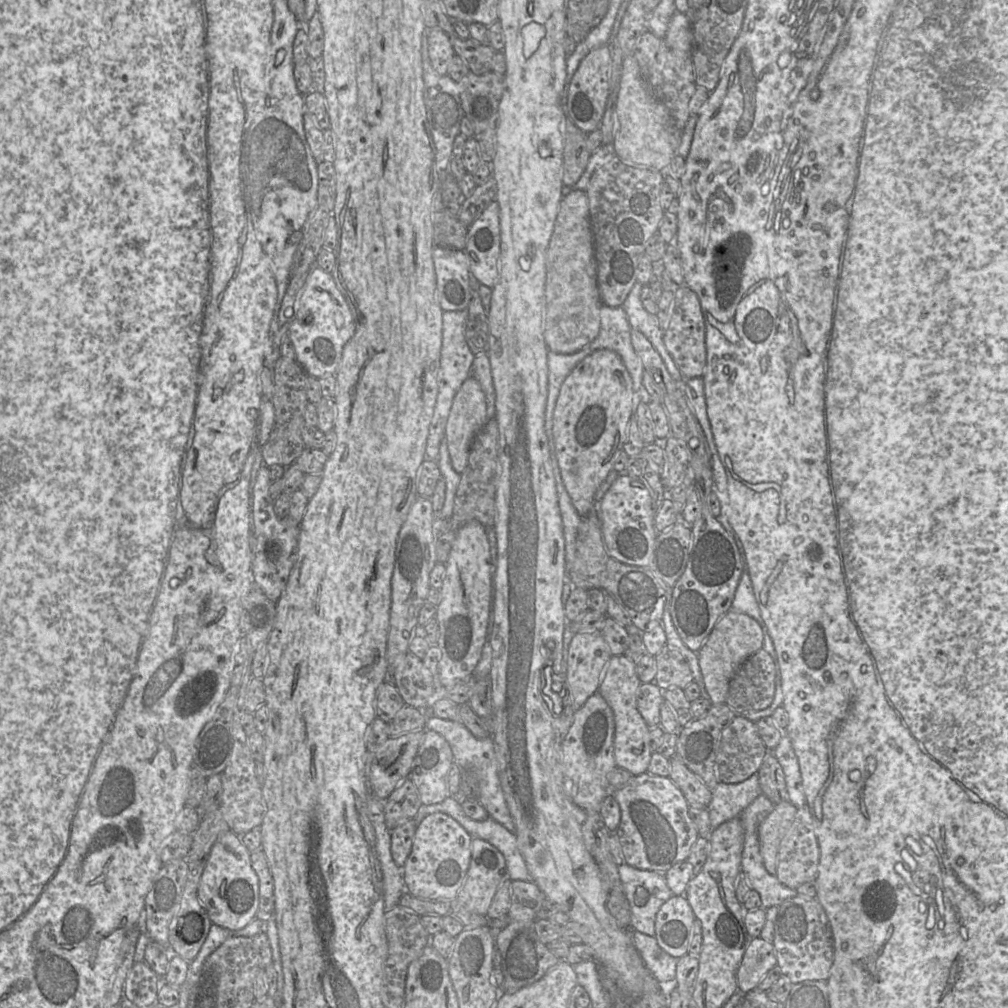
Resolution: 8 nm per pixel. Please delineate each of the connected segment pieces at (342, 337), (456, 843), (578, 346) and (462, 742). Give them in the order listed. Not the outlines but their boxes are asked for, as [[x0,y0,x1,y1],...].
[[288,267,355,379],[402,813,473,900],[544,187,600,354],[426,716,515,833]]

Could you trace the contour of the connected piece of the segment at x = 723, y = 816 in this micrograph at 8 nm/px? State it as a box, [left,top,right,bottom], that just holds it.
[708,774,762,831]

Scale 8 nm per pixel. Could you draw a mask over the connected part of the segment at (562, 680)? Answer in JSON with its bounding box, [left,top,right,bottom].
[541,666,572,717]

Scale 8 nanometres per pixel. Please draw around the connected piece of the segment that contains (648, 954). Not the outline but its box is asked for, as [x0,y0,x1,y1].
[631,930,678,982]

